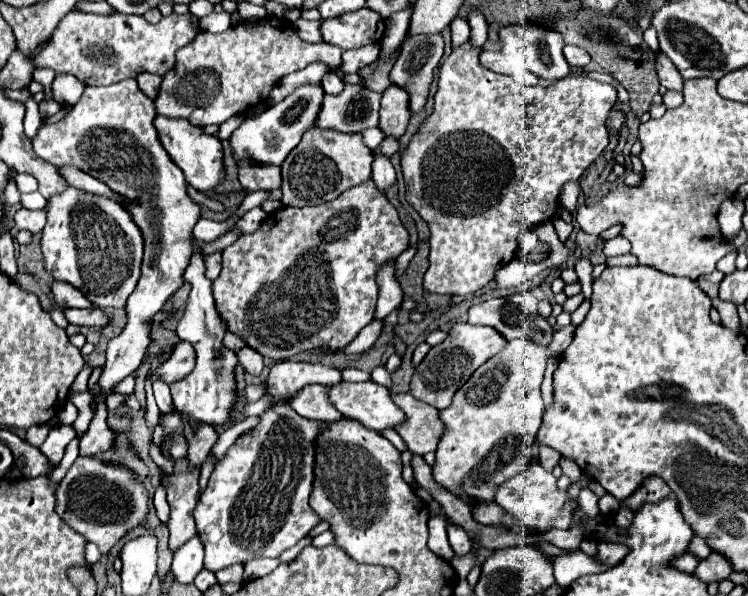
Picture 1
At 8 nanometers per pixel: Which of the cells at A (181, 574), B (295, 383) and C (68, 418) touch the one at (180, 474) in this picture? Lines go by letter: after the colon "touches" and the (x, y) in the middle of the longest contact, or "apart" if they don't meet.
A: touches (184, 542)
B: touches (193, 515)
C: apart

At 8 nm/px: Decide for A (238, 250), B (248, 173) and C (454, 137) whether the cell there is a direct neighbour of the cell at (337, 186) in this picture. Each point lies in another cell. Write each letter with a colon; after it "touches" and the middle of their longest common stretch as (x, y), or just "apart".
A: touches (326, 201)
B: touches (281, 177)
C: apart

